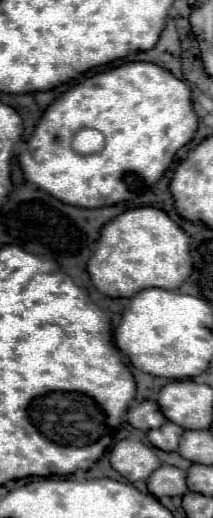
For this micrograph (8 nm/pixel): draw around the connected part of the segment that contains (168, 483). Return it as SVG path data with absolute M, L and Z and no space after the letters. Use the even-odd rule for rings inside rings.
M162 464L148 480L148 492L156 498L162 496L182 496L188 488L186 488L186 472L176 468L176 466L168 466Z

